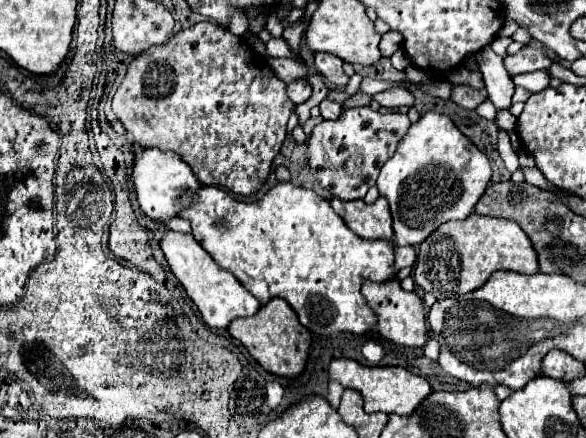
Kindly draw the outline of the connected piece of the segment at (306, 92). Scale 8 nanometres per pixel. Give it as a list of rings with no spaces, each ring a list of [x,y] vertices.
[[[296,79],[296,81],[286,85],[286,93],[296,105],[300,105],[312,95],[312,87],[310,87],[310,83],[306,79]]]

